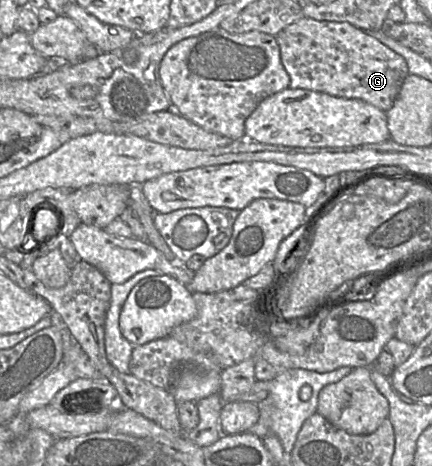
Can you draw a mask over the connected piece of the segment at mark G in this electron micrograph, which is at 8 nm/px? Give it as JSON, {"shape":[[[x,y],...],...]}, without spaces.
{"shape":[[[302,17],[280,31],[275,38],[292,88],[360,99],[387,112],[409,74],[407,62],[402,56],[348,22]]]}

